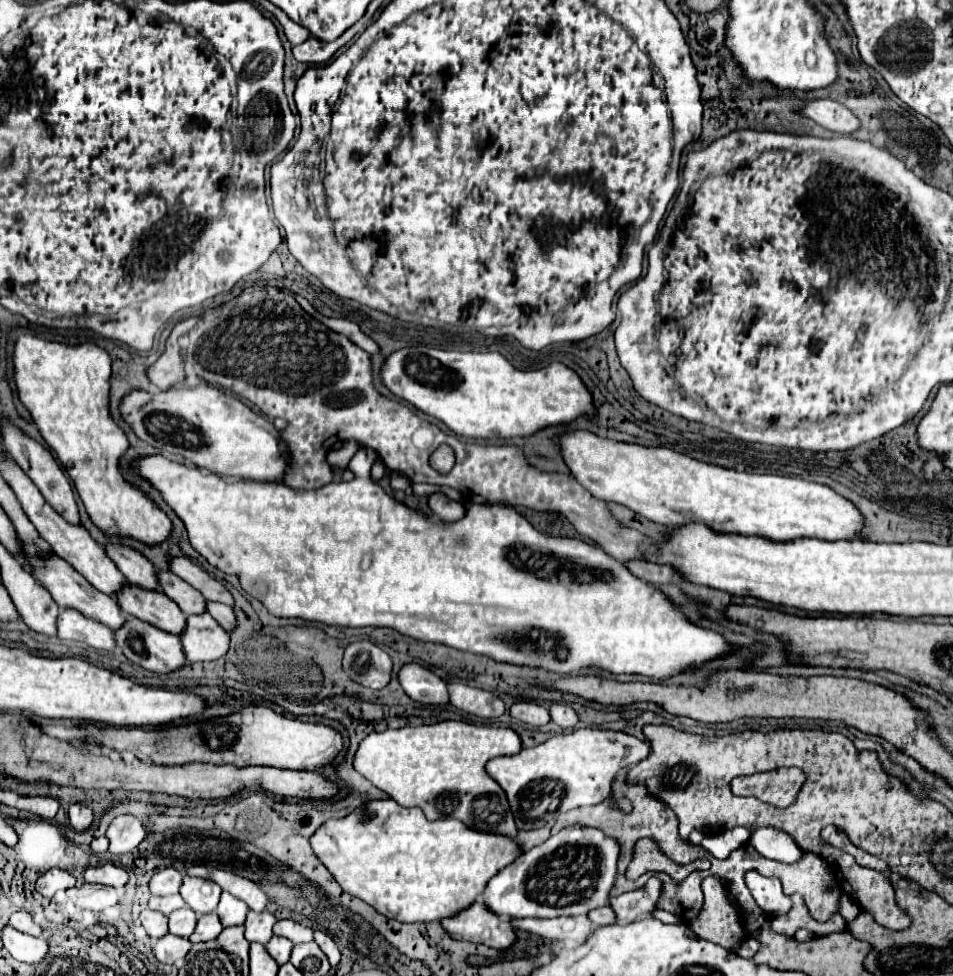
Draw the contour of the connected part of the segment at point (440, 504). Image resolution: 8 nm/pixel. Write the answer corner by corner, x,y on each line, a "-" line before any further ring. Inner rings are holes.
443,493
431,495
429,497
429,507
443,521
459,521
459,519
465,517
465,505
461,505
457,501
451,501

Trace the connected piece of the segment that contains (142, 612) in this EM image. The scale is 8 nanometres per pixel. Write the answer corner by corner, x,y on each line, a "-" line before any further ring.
129,583
115,599
123,613
153,623
163,631
179,635
185,627
185,613
161,591
145,591
143,587
133,587

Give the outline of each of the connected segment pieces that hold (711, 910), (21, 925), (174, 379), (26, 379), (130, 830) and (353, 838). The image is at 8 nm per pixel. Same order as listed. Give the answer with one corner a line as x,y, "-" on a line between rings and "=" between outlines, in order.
709,875
703,879
703,893
705,903
695,919
689,921
689,927
693,933
701,935
703,939
703,911
705,911
705,939
717,945
723,945
729,951
739,949
743,939
715,939
715,937
731,937
731,933
739,933
743,927
743,921
739,917
739,909
729,903
725,895
725,887
719,881
719,877
=
25,911
13,913
13,915
9,917
9,925
15,927
17,931
21,931
21,933
29,933
29,935
35,935
35,937
39,937
39,933
41,933
39,925
35,925
33,919
31,919
31,915
25,913
=
181,321
173,327
169,339
167,339
167,347
165,353
147,369
149,381
161,389
167,391
179,383
185,381
185,361
181,357
181,347
179,347
179,337
185,335
189,329
193,327
193,321
=
15,335
15,383
21,403
33,415
43,439
69,473
93,523
107,535
135,537
159,545
171,533
171,521
157,503
123,477
121,457
129,449
125,431
109,413
111,359
97,345
63,345
33,335
=
119,815
113,819
113,823
107,829
107,839
109,839
109,851
113,855
123,855
131,853
139,843
145,839
145,829
141,821
133,815
=
393,799
371,801
343,819
325,821
311,837
311,847
333,873
343,891
363,899
381,915
401,923
431,923
445,919
445,915
457,915
457,911
463,911
469,903
477,901
489,879
513,863
517,853
523,851
517,839
505,839
505,835
485,835
465,827
457,819
427,821
421,809
405,809

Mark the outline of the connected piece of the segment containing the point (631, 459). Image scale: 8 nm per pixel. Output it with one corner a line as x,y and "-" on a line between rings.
573,431
561,437
563,459
575,479
601,501
623,503
645,519
681,527
705,523
717,533
761,535
775,543
787,539
861,539
865,517
829,485
811,483
787,475
739,473
709,465
667,447
643,447
601,439
589,431

